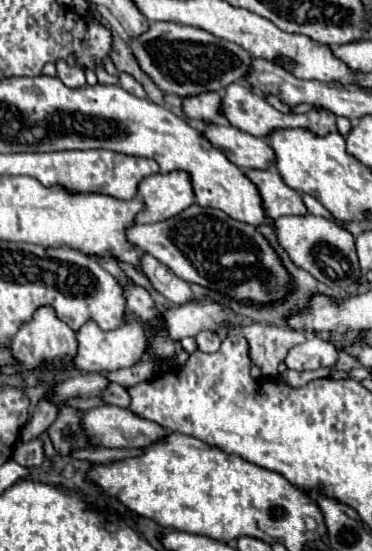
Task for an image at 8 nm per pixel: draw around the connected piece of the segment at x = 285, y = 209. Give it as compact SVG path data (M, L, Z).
M249 169L245 175L257 187L265 217L277 219L281 215L303 215L307 207L295 189L291 189L273 169Z

